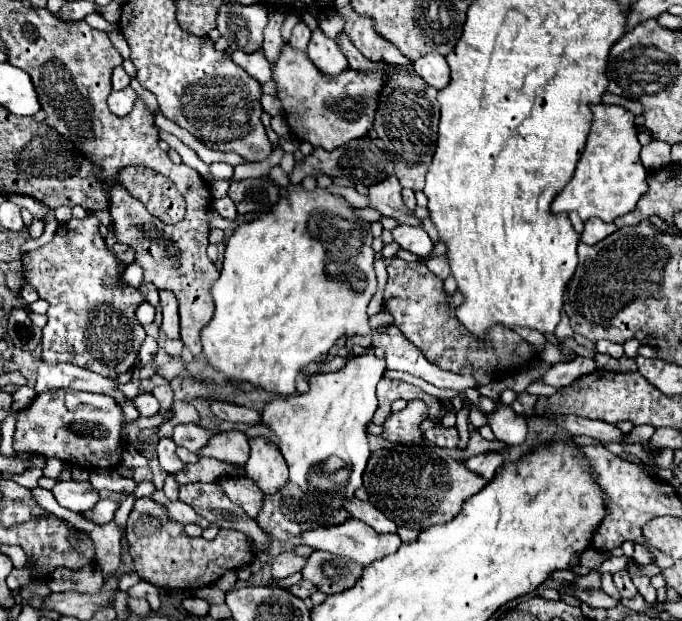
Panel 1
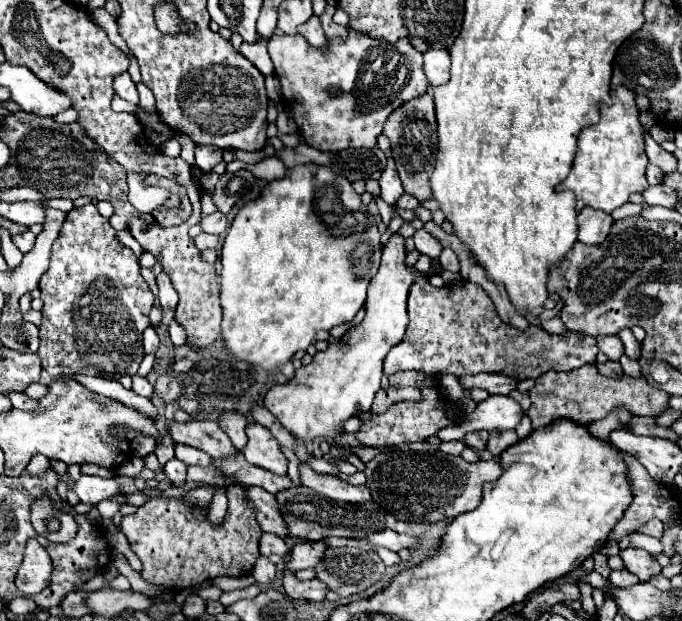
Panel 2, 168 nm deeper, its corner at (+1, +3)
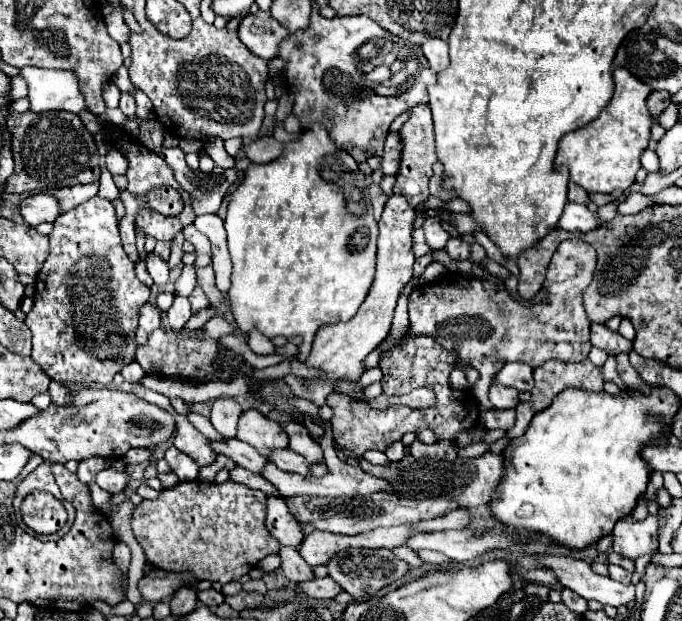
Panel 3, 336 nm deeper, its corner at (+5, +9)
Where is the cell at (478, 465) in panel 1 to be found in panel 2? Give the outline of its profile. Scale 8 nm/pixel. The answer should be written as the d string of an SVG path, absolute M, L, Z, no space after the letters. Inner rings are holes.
M512 431L512 433L490 433L486 451L490 451L494 457L500 457L500 453L506 451L506 449L508 449L510 445L514 445L516 441L518 441L516 431Z

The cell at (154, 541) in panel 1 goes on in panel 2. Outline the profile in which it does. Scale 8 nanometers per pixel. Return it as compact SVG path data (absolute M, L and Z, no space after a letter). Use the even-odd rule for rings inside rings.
M230 485L228 499L226 521L218 527L210 525L208 519L196 519L192 507L180 499L166 497L154 497L138 507L136 513L122 517L120 531L144 565L140 571L142 579L166 589L184 589L202 585L218 575L248 575L260 557L258 539L262 529L254 519L254 509L244 499L244 487Z

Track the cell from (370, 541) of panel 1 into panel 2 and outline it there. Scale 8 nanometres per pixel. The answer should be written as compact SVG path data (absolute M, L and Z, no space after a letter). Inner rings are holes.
M380 531L380 533L370 533L368 537L364 537L364 541L372 543L374 547L386 547L394 553L398 553L404 547L412 547L416 543L414 537L408 537L404 533L396 533L396 531Z

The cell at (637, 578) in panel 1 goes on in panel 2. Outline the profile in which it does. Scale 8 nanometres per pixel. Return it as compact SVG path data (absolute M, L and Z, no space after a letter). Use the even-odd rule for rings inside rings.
M628 547L624 551L620 551L620 557L624 561L624 567L634 573L640 581L650 581L650 577L658 575L660 573L660 565L652 559L650 553L646 553L644 549L634 549L634 547Z

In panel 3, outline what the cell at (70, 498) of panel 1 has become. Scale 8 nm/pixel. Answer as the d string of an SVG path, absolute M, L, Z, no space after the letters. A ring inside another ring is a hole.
M104 469L96 475L96 485L102 487L104 491L118 493L124 491L130 483L130 473L128 471L116 471L116 469Z

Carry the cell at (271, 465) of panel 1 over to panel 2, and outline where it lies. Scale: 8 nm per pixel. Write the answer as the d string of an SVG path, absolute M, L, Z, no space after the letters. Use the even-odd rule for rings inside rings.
M250 423L246 427L246 435L248 443L242 449L246 461L256 467L268 469L276 475L286 475L288 459L282 455L278 441L268 433L268 429L264 429L258 423Z

